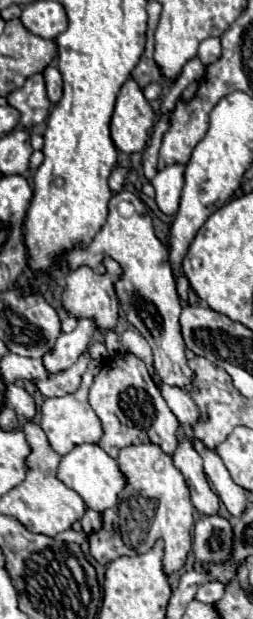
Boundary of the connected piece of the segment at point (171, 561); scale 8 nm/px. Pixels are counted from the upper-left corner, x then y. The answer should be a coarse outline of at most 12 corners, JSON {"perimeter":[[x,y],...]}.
{"perimeter":[[120,451],[126,489],[90,555],[108,565],[164,541],[164,573],[186,563],[194,505],[170,455]]}

